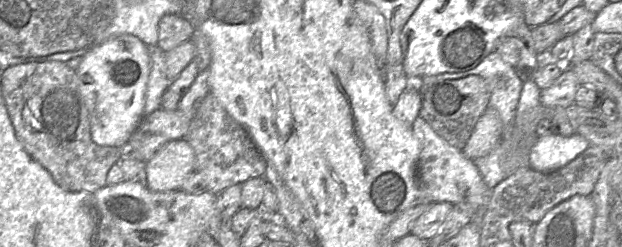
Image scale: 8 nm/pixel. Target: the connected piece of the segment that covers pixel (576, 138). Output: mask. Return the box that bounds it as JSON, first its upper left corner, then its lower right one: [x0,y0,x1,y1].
[528,133,589,173]

